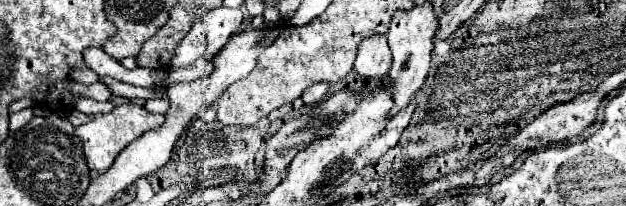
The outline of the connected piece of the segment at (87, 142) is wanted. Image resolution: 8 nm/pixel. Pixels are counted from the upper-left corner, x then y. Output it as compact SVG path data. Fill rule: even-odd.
M121 104L117 108L113 108L113 112L109 114L99 114L93 120L89 120L87 124L75 128L75 134L81 138L83 148L85 148L85 160L89 164L91 170L103 174L113 160L119 156L119 152L129 146L133 140L137 140L141 134L157 128L161 124L155 124L155 114L147 112L143 106L137 104Z

